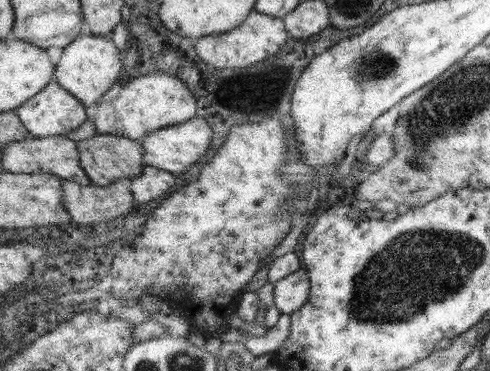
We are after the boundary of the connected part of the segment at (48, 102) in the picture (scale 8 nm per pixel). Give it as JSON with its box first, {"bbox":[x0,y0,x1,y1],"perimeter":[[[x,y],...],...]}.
{"bbox":[17,79,88,137],"perimeter":[[[57,79],[52,80],[48,88],[37,97],[28,100],[21,108],[18,108],[17,112],[33,137],[66,136],[70,131],[82,127],[88,121],[86,104],[77,95],[63,87]]]}

